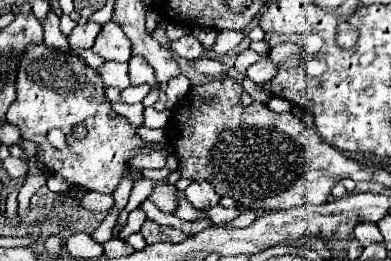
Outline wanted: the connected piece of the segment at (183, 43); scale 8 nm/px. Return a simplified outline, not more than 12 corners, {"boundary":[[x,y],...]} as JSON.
{"boundary":[[185,35],[171,43],[171,51],[193,61],[205,55],[203,45]]}

